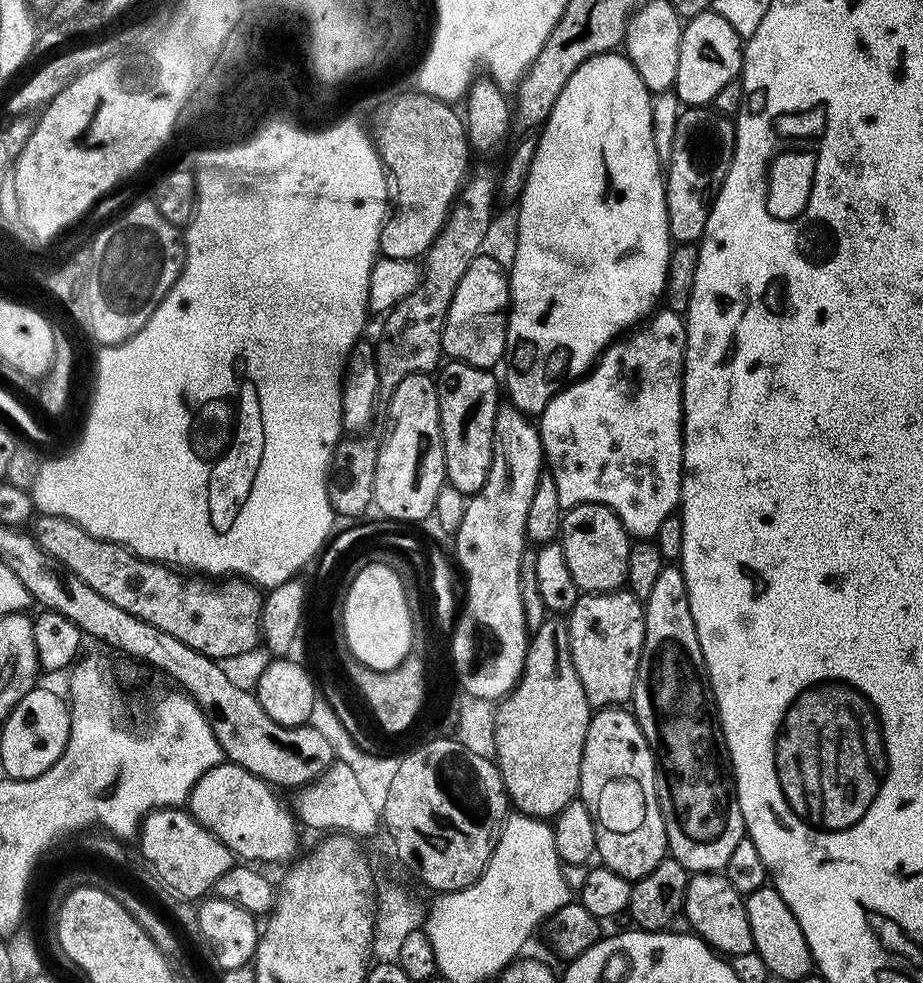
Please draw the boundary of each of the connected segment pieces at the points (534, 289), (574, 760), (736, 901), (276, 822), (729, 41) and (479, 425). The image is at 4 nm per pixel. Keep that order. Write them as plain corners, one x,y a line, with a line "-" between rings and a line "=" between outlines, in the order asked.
619,51
603,52
601,56
582,62
582,66
578,66
578,70
570,74
570,82
562,86
562,94
558,94
558,102
554,102
547,120
542,125
537,152
529,167
524,190
518,197
520,217
516,220
516,257
512,260
512,268
510,264
508,278
510,307
506,350
504,351
508,373
502,376
507,399
529,418
539,417
544,407
566,385
579,380
582,376
587,376
593,364
599,360
600,355
613,340
647,320
653,312
657,311
661,303
674,241
668,229
668,215
666,214
666,194
664,193
666,176
662,171
662,163
658,154
655,152
651,133
652,99
648,87
642,82
638,70
634,70
627,55
=
567,619
544,620
542,626
538,626
538,630
531,633
520,681
503,700
499,701
495,709
495,759
498,761
500,776
504,779
504,789
508,792
511,807
517,813
537,818
555,818
571,800
577,799
580,790
582,750
593,711
582,690
582,682
578,682
578,674
570,658
=
701,872
689,879
682,916
688,919
687,927
695,935
725,957
744,956
753,951
744,897
734,890
734,886
730,886
730,882
720,872
=
221,762
198,778
187,798
186,808
200,825
208,828
231,850
233,857
244,862
291,861
297,855
298,820
289,805
283,804
276,795
278,792
273,785
250,774
250,770
231,762
=
714,11
699,12
683,25
678,50
678,70
674,91
681,105
708,106
727,83
741,75
744,66
742,37
=
448,360
435,377
440,399
440,433
444,439
444,474
450,488
452,484
453,490
461,492
464,498
482,490
490,470
494,418
502,403
502,388
496,374
461,360

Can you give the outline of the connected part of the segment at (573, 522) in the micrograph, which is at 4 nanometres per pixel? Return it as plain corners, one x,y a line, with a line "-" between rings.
579,504
573,508
567,509
563,513
560,522
560,534
558,543
562,546
562,550
566,554
566,566
570,566
570,574
574,574
574,582
580,587
581,593
586,592
615,592
625,587
628,578
628,555
630,554
630,537
628,531
622,526
622,522
618,518
618,514
614,514
614,510
610,510
605,504

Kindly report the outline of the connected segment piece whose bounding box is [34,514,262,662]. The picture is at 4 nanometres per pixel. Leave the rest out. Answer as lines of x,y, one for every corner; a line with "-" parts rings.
37,515
34,520
34,535
37,544
47,556
54,558
60,567
72,572
90,590
98,590
106,602
114,602
126,614
134,614
142,622
150,622
158,630
186,642
194,650
211,656
217,662
225,662
231,656
244,656
252,647
261,643
260,613
262,596
257,585
243,578
224,578
213,582
208,578
184,580
185,573
167,564
158,564
155,560
141,560
131,550
109,540
100,540
91,536
82,526
70,522
61,516

